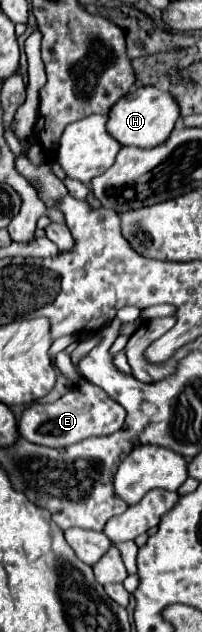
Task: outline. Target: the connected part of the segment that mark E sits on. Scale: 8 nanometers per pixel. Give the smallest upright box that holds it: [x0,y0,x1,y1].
[17,380,125,450]

